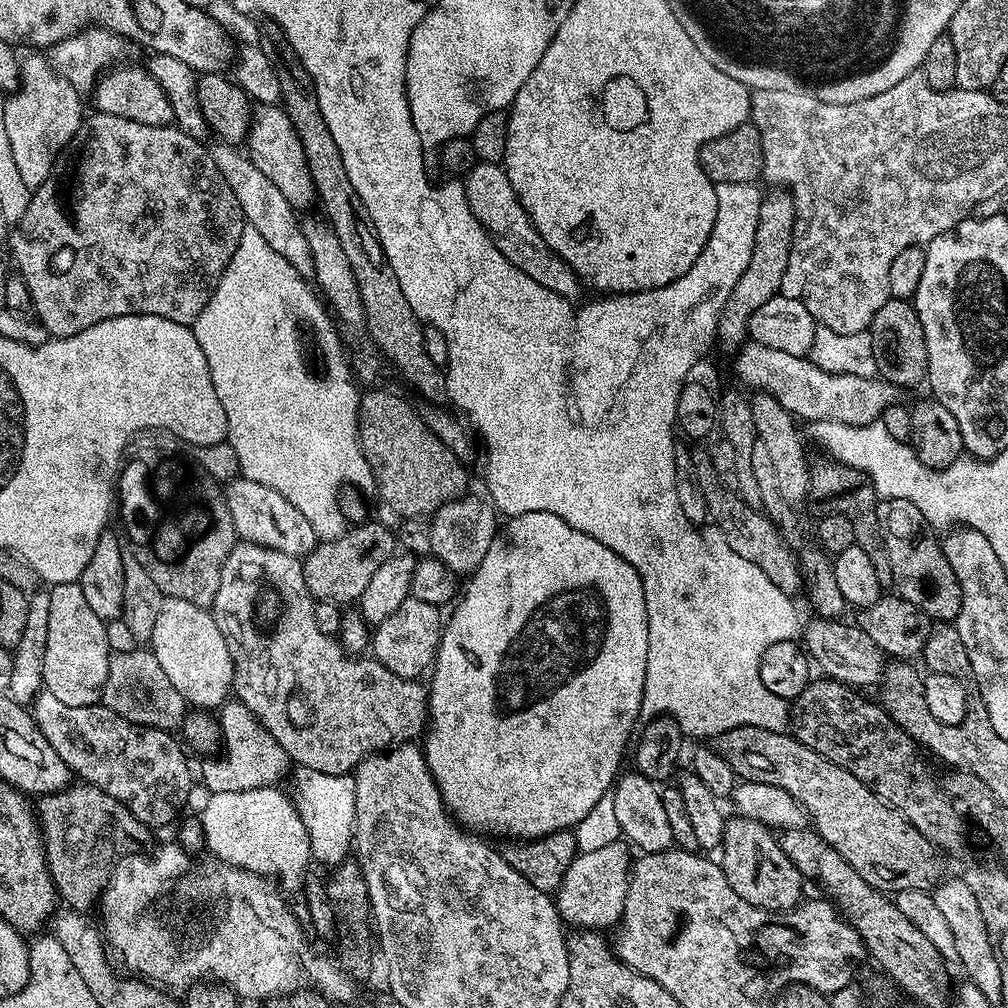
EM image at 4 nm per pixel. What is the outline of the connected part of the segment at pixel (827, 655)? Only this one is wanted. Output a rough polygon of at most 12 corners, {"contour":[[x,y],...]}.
{"contour":[[812,618],[803,647],[829,680],[864,690],[886,657],[855,623]]}

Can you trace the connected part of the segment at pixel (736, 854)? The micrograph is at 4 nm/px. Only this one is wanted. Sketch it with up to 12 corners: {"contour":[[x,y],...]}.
{"contour":[[725,819],[718,863],[738,898],[773,914],[806,884],[777,833]]}

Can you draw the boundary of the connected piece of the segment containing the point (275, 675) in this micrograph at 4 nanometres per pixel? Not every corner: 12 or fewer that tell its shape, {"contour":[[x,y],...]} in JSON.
{"contour":[[236,543],[210,611],[293,765],[415,741],[428,688],[314,623],[297,557]]}

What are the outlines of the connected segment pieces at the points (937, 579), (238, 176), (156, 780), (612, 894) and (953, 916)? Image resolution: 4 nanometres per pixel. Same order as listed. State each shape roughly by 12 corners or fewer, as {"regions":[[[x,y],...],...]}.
{"regions":[[[906,498],[880,500],[895,591],[955,621],[962,586],[933,525]],[[235,145],[209,147],[247,225],[315,277],[297,209]],[[47,692],[32,713],[81,781],[149,828],[192,774],[172,732]],[[619,840],[577,853],[554,894],[565,925],[619,923],[631,873]],[[963,878],[932,892],[954,933],[959,967],[996,1006],[1001,961]]]}

